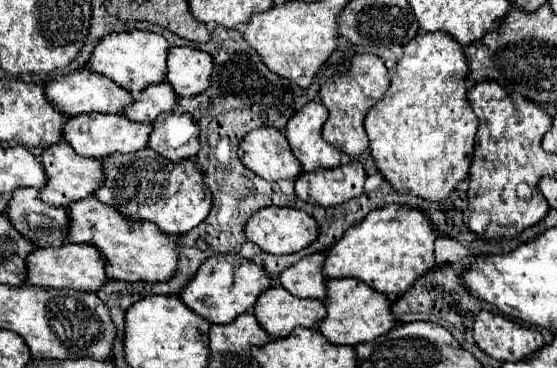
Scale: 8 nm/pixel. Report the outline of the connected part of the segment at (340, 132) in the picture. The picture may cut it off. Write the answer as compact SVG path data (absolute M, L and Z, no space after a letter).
M376 55L354 57L348 73L324 83L320 89L320 101L326 105L330 113L322 129L324 141L328 141L330 145L334 145L336 149L340 149L350 157L360 157L368 149L368 135L364 131L366 113L378 99L382 99L388 85L390 85L388 69L384 67L384 61Z

